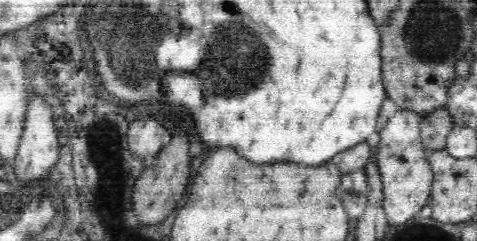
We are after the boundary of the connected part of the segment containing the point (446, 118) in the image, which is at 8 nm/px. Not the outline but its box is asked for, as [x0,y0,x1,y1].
[420,107,454,151]

